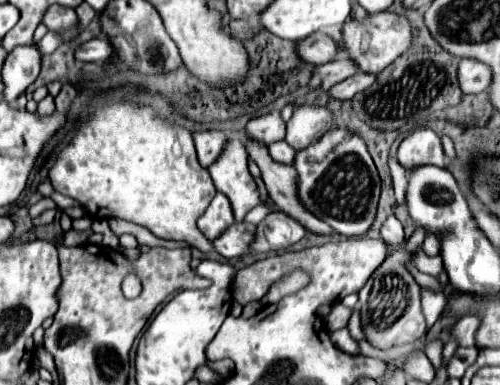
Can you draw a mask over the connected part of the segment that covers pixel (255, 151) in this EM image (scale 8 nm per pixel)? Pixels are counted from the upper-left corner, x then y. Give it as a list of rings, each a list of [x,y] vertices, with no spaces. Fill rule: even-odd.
[[[246,140],[246,150],[258,164],[272,202],[280,206],[282,212],[298,220],[308,232],[330,236],[332,228],[328,228],[328,224],[324,224],[322,220],[316,220],[312,212],[304,212],[304,206],[300,204],[300,200],[296,200],[296,168],[274,162],[268,154],[268,148],[260,142],[256,144],[254,140]]]

